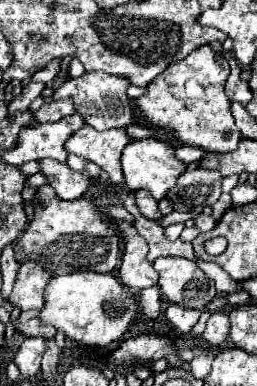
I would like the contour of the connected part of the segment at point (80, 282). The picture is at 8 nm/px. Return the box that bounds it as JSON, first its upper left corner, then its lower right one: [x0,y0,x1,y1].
[39,271,141,347]

